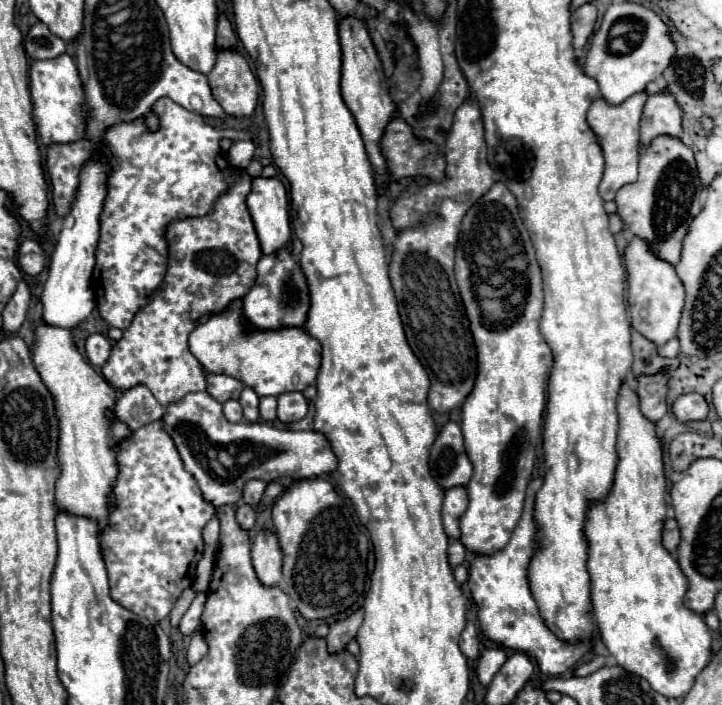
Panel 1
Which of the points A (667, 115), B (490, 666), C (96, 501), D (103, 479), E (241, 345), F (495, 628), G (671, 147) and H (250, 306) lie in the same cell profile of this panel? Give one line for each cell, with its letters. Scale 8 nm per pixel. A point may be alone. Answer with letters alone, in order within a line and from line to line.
A
B
C D
E
F
G
H

